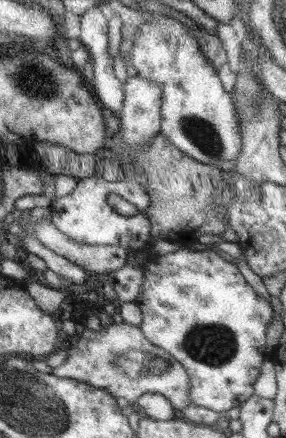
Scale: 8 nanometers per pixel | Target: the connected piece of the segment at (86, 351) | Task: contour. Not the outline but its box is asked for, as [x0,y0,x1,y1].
[52,323,193,413]

